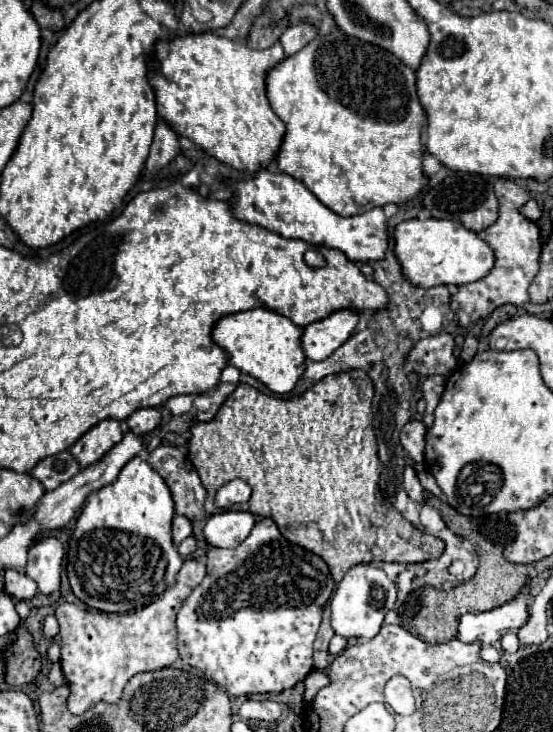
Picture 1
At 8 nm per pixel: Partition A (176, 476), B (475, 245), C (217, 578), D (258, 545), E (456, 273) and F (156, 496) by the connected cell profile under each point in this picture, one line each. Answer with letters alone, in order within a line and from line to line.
A
B E
C D
F

